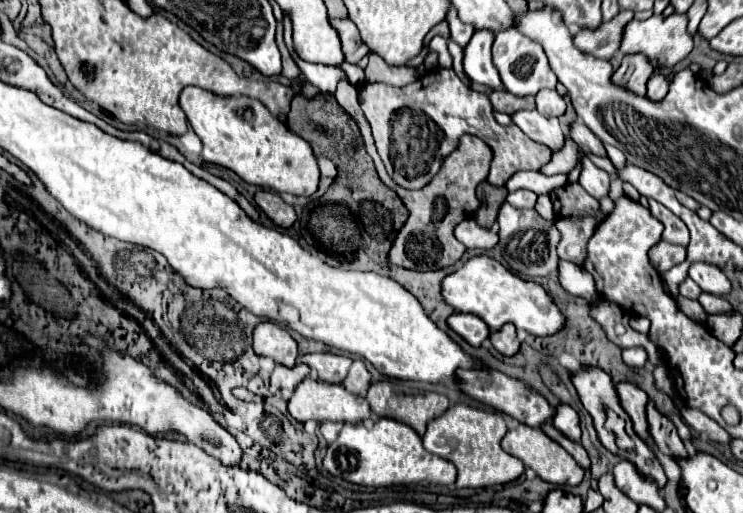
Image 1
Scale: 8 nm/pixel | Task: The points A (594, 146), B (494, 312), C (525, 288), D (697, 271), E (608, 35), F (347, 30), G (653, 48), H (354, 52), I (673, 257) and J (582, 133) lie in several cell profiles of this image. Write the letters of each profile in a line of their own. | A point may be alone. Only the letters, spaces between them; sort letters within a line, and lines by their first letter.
A J
B C
D
E
F H
G
I

